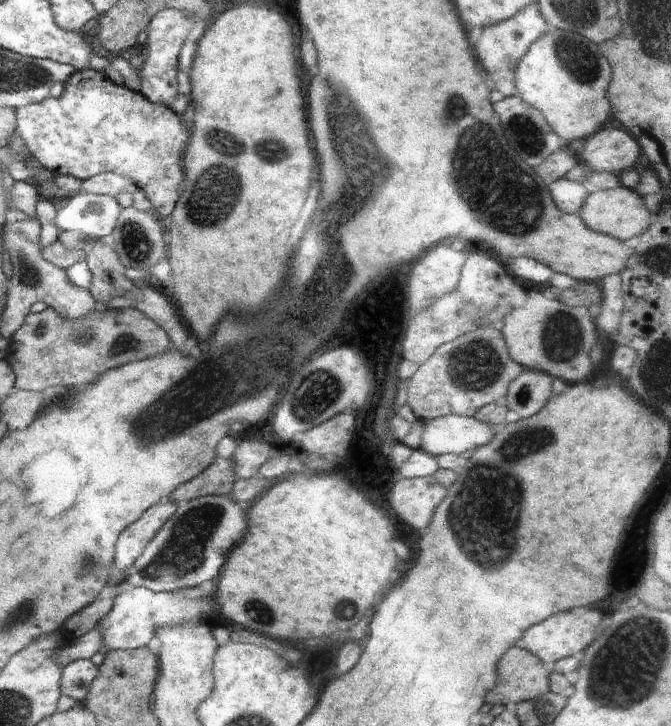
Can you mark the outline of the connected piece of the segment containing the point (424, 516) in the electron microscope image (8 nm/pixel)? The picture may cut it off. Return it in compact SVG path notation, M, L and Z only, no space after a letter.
M432 475L427 477L410 478L410 480L398 480L390 492L390 506L396 510L396 514L410 524L414 530L426 530L426 526L432 520L435 508L444 500L447 488L440 486Z

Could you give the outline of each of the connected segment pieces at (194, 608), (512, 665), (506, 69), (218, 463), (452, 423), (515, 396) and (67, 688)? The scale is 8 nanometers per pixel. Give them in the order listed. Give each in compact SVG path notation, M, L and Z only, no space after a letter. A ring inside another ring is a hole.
M134 587L129 591L120 593L116 596L112 608L106 616L103 616L103 646L104 651L116 648L142 648L146 646L155 636L155 630L161 626L176 626L182 622L206 621L206 616L200 620L195 618L200 614L200 599L190 600L189 597L182 595L181 592L187 588L181 588L180 591L164 592L158 594L144 587ZM184 600L184 604L182 604Z
M510 648L498 664L496 686L486 694L486 702L512 708L522 701L534 700L550 690L550 674L552 672L548 672L548 668L544 668L544 664L540 664L540 660L534 654L528 654L528 650Z
M530 2L530 6L520 9L520 12L516 12L514 18L505 18L496 22L496 24L486 26L482 30L480 40L476 42L476 52L478 52L480 64L490 74L490 80L494 82L494 88L496 90L500 90L504 96L514 96L516 94L514 70L516 70L520 58L528 52L528 44L536 42L546 32L548 32L548 24L542 18L536 2Z
M216 458L192 480L180 484L170 502L178 504L206 495L228 495L233 490L234 483L238 480L233 459Z
M449 414L422 422L418 449L433 457L448 453L460 455L484 446L490 438L490 426L474 420L474 417Z
M524 370L520 378L511 382L502 399L504 407L514 410L522 418L532 416L544 408L552 396L552 376L536 370Z
M78 659L62 665L61 694L82 704L91 682L99 675L99 667L91 659Z

